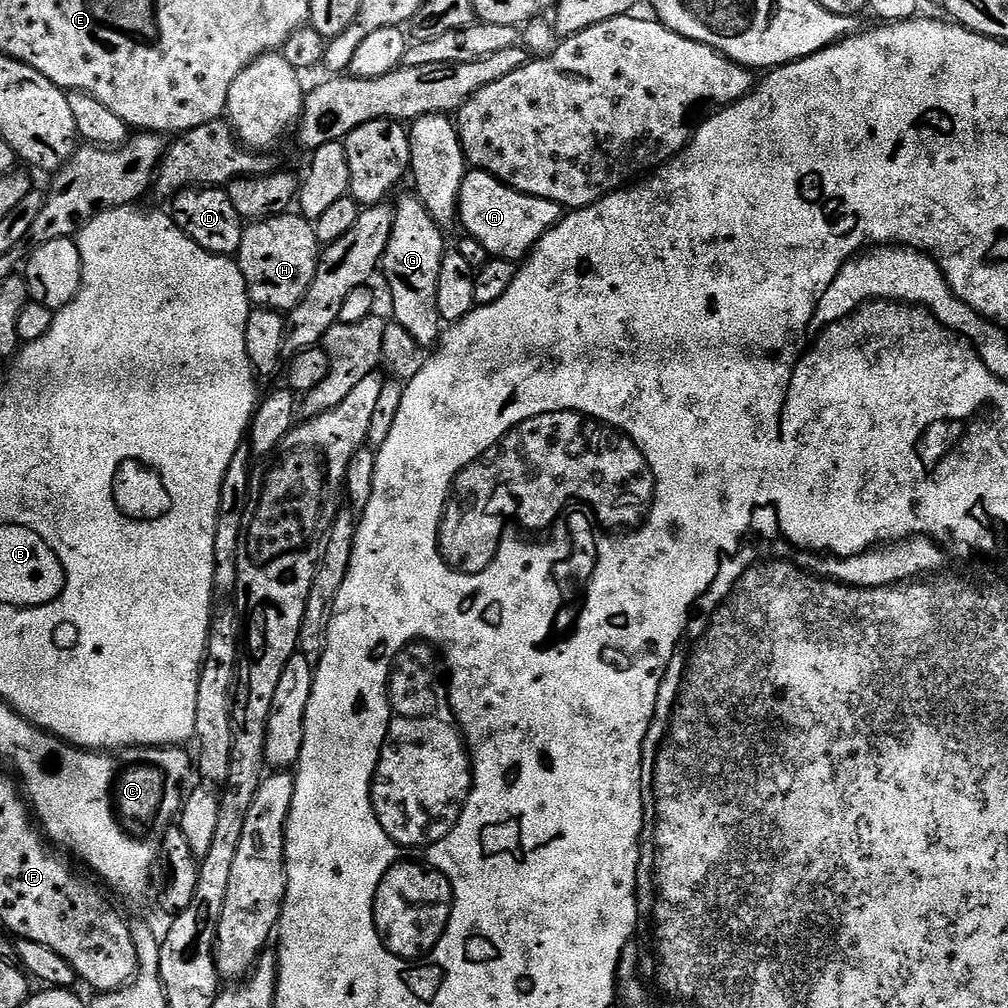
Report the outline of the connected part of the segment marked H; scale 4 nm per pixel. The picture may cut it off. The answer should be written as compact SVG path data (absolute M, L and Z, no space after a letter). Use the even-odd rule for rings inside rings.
M299 214L272 216L269 220L249 223L242 234L238 263L246 278L248 296L253 305L291 313L302 298L306 298L310 282L314 282L321 251L315 227Z

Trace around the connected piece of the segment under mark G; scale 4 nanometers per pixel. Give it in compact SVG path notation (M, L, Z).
M415 194L395 201L394 207L394 230L386 246L382 272L388 275L388 288L392 291L392 312L396 315L393 316L395 323L408 331L421 349L428 350L442 336L442 321L438 314L438 270L442 266L446 251L445 233L434 222L434 218L430 218L426 206Z

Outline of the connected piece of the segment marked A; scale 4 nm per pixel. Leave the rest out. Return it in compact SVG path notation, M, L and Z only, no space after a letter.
M469 170L464 176L460 191L459 223L463 231L477 239L497 260L520 262L532 247L560 221L560 205L546 198L534 198L514 190L488 172Z

